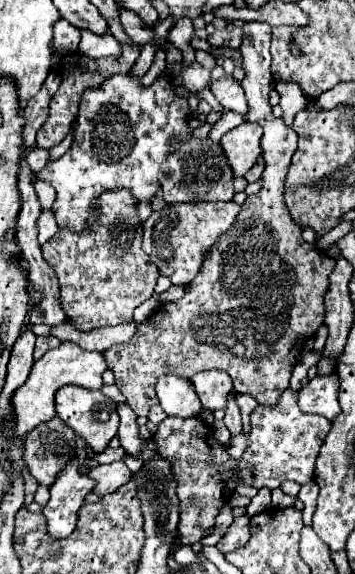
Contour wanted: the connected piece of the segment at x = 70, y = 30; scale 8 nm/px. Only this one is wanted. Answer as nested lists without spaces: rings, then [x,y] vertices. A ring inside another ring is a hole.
[[[57,21],[55,23],[55,39],[53,39],[53,49],[61,55],[65,53],[75,53],[79,45],[79,29],[73,27],[67,21]]]

